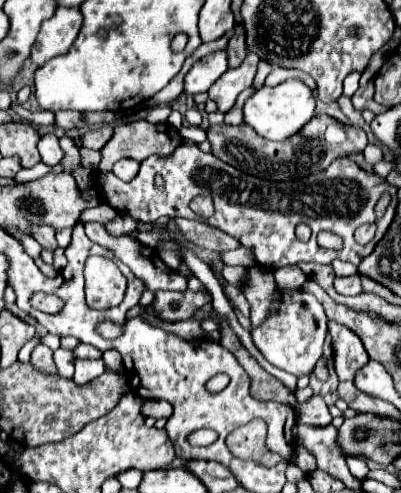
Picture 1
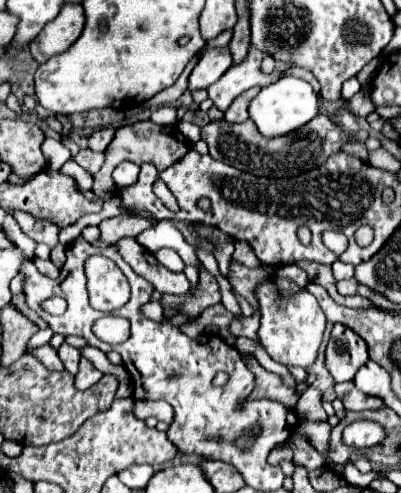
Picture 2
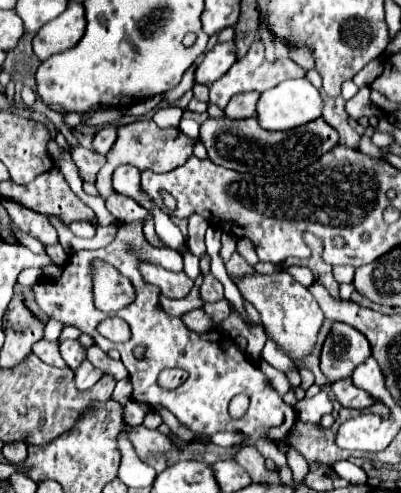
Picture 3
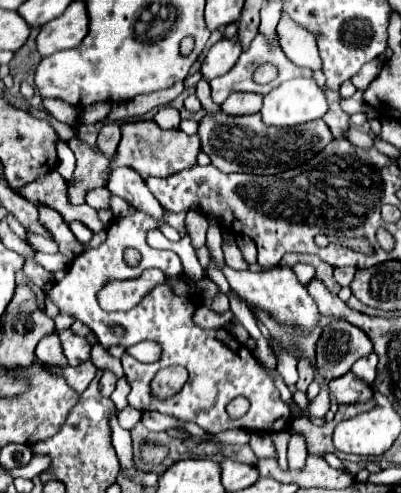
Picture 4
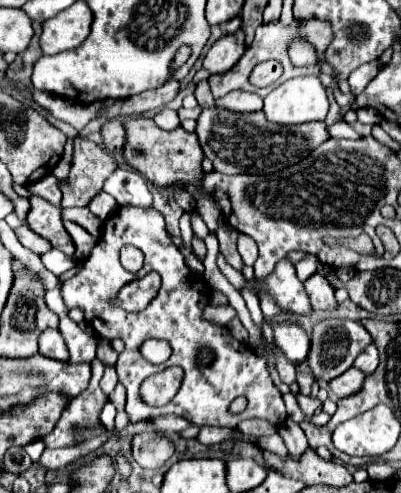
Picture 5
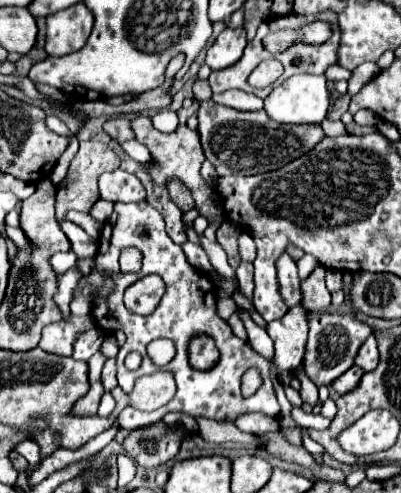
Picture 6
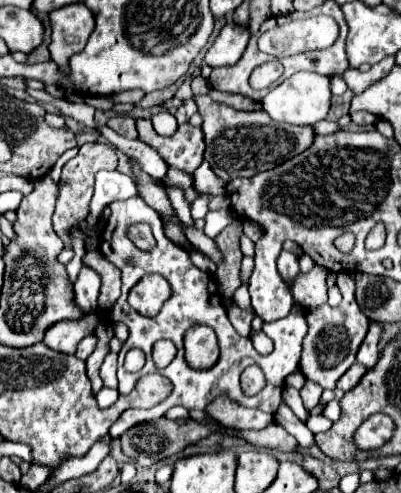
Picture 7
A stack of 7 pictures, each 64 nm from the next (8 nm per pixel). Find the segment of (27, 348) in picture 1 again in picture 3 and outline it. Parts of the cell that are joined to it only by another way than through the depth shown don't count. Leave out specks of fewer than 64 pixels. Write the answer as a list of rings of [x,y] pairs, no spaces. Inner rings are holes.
[[[49,319],[45,329],[43,339],[54,341],[57,340],[63,330],[62,324],[56,320]]]

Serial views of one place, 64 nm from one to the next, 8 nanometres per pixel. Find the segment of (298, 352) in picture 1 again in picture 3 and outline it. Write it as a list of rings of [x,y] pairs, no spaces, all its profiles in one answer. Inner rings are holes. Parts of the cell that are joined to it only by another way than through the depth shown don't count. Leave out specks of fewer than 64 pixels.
[[[278,270],[270,276],[264,276],[264,274],[244,276],[236,284],[238,284],[244,300],[252,302],[256,306],[256,310],[260,312],[266,336],[270,340],[274,340],[276,346],[288,358],[304,360],[306,356],[312,354],[314,344],[318,340],[318,332],[324,322],[324,314],[322,314],[316,298],[308,292],[308,288],[304,288],[296,280],[292,280],[292,276],[288,276],[282,270]]]

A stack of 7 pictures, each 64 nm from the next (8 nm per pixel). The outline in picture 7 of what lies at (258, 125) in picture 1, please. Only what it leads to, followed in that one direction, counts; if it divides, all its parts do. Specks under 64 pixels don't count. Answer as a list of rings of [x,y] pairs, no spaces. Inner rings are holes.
[[[300,72],[300,74],[286,78],[280,86],[270,90],[270,94],[262,100],[262,106],[270,114],[270,118],[276,122],[316,124],[326,118],[326,114],[330,110],[330,96],[332,96],[332,92],[330,92],[330,78],[328,76]]]

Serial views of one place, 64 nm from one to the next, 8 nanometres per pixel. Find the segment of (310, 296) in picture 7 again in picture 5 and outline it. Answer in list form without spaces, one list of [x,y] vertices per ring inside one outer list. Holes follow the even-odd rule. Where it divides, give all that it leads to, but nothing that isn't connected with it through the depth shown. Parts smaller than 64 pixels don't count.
[[[320,274],[310,276],[304,282],[304,288],[306,288],[306,292],[308,292],[310,300],[312,300],[314,310],[336,310],[338,308],[332,286],[324,280],[324,276],[320,276]]]

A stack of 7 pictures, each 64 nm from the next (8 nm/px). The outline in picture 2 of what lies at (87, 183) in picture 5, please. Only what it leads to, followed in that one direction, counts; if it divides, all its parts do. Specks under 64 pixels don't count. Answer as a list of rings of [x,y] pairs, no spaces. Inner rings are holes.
[[[84,148],[78,152],[78,156],[74,158],[82,168],[86,168],[88,172],[96,174],[104,162],[104,154],[102,152],[92,152],[90,148]]]

